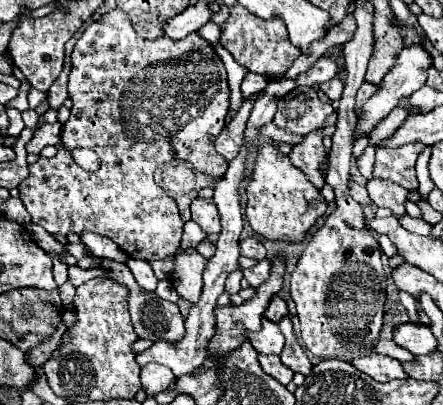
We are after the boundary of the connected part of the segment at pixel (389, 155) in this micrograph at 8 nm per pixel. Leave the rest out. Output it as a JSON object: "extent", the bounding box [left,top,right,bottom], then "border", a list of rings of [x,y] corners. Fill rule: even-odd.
{"extent":[373,142,425,188],"border":[[[417,142],[389,150],[389,148],[377,148],[377,164],[373,170],[375,178],[389,178],[403,188],[419,188],[417,176],[415,176],[415,162],[425,145]]]}

